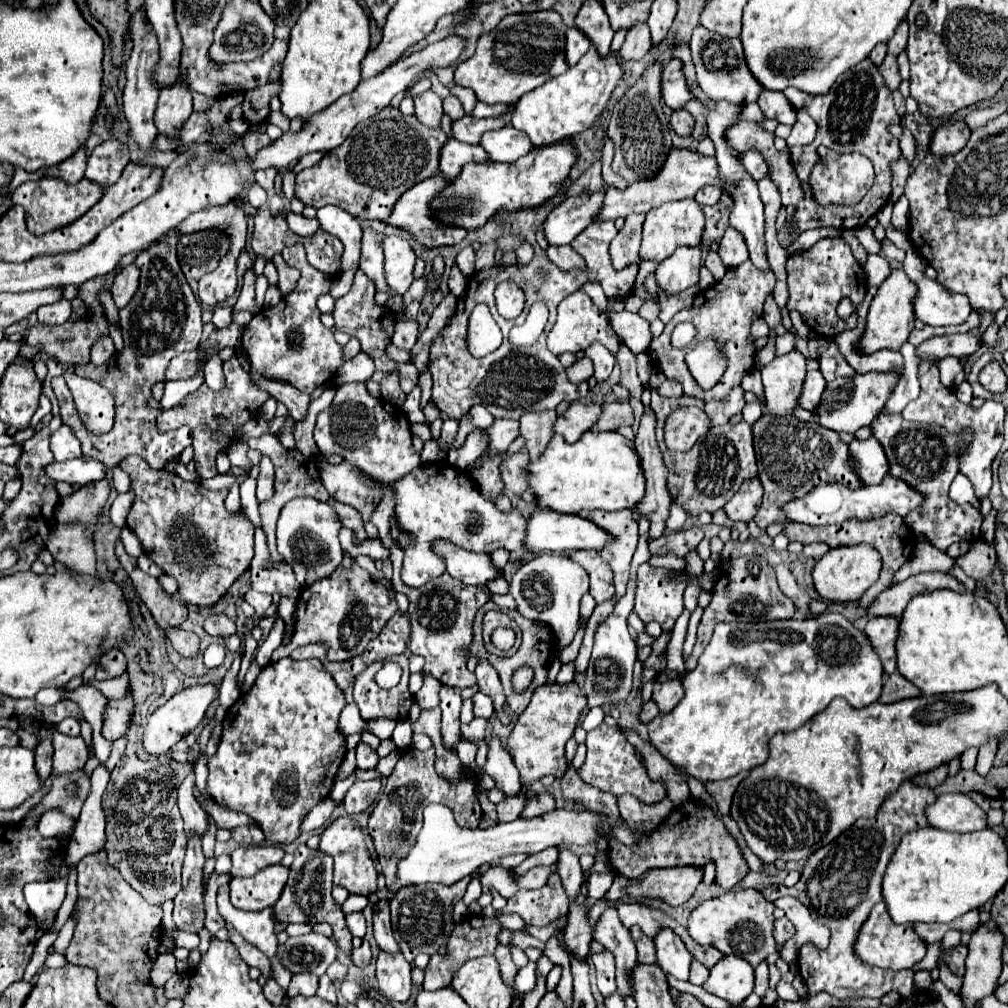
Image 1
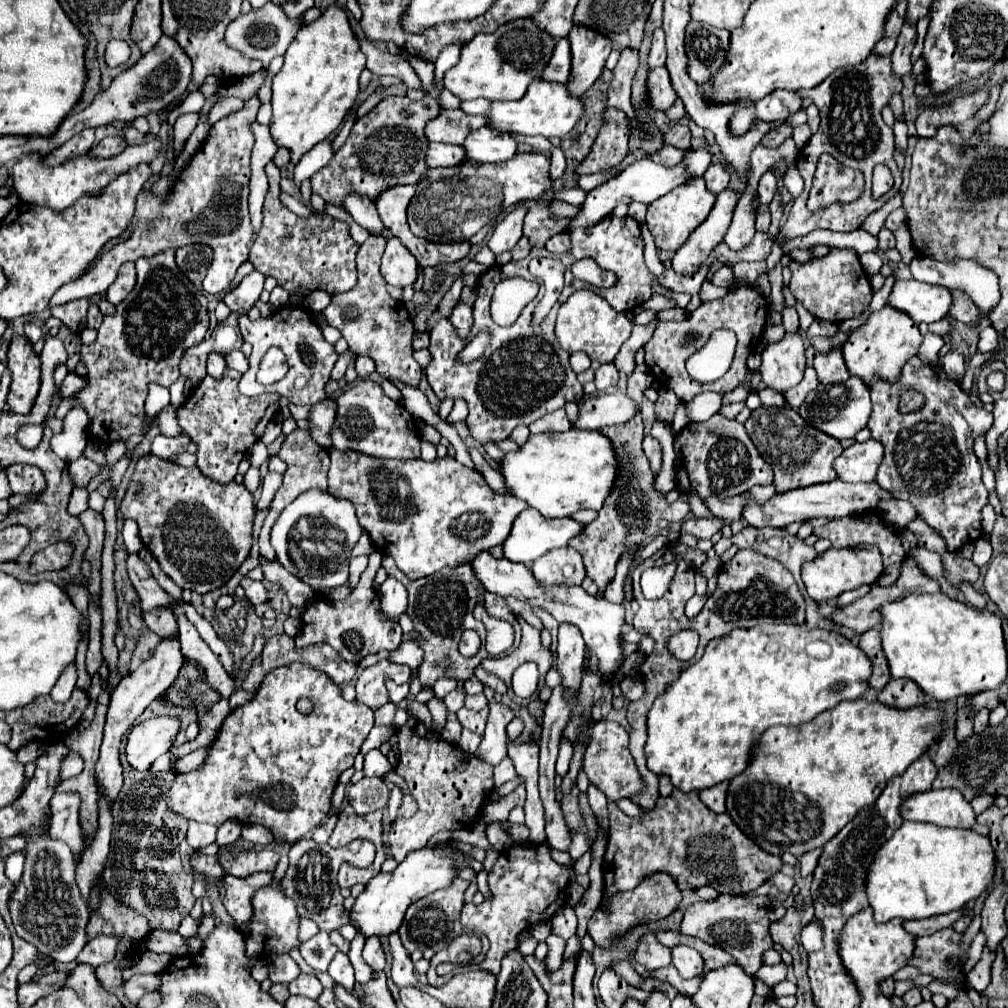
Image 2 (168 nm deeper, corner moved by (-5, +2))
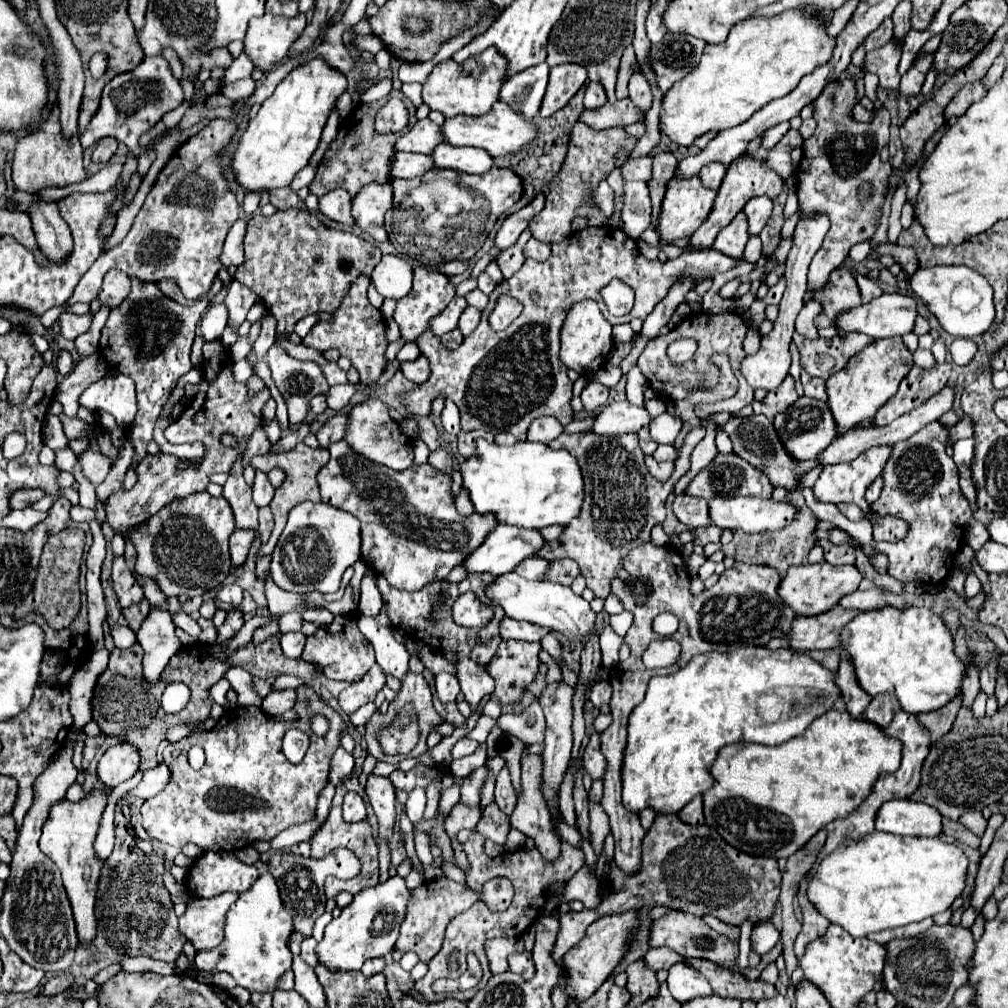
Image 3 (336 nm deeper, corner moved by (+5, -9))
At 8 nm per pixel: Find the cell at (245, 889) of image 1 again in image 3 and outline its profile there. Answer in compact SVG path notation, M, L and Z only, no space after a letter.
M222 893L210 899L190 899L186 913L178 917L178 929L196 951L220 945L224 937L224 917L230 905L238 899L236 893Z

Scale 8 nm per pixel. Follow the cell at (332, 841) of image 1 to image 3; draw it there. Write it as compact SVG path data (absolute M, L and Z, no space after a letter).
M332 807L326 823L318 829L318 833L312 837L312 851L310 851L310 857L312 859L320 859L324 855L328 855L330 851L334 851L336 847L346 847L346 849L352 849L356 853L356 857L360 857L360 873L354 877L354 879L348 879L348 881L340 881L336 877L328 877L326 883L324 883L324 889L326 889L326 897L332 899L336 897L340 891L348 891L352 895L360 893L362 889L366 887L372 887L378 883L378 845L374 843L374 837L372 837L372 829L370 829L370 823L368 821L360 821L360 823L346 823L342 819L342 809L340 807Z

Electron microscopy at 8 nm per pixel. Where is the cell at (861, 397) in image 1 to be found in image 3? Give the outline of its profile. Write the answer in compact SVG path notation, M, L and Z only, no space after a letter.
M802 397L792 407L778 413L774 417L774 429L776 429L776 433L780 433L782 445L788 449L788 453L792 453L792 457L796 457L796 461L816 459L816 455L820 451L824 451L838 437L828 403L816 401L810 397Z

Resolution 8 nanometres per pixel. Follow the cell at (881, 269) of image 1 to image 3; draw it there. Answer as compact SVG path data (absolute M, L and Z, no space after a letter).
M858 277L858 287L862 291L862 303L870 303L872 299L882 295L882 289L874 281L870 281L866 277Z

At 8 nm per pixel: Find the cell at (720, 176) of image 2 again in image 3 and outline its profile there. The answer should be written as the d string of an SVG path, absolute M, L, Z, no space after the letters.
M714 161L710 165L704 165L704 169L700 171L702 183L706 187L710 187L710 189L718 189L722 179L724 179L724 175L726 175L726 167L722 163L718 163L718 161Z

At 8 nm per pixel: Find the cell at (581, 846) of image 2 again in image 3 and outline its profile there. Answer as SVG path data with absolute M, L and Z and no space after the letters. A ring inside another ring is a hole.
M474 831L464 841L462 849L464 849L464 853L468 857L468 863L470 863L470 869L466 871L466 885L468 887L482 887L492 877L508 877L514 883L516 893L514 893L514 899L512 899L510 907L506 911L502 911L502 913L494 913L484 903L476 903L468 911L460 913L458 917L454 917L450 921L450 925L446 927L446 939L444 939L444 945L442 945L440 953L428 963L428 973L420 981L416 981L414 985L430 1001L438 1001L438 999L442 1001L446 997L456 997L460 1001L470 1001L478 993L476 989L482 989L488 983L488 979L490 979L490 969L488 969L488 961L486 961L486 955L484 955L484 941L490 939L490 937L518 937L518 935L522 935L538 919L538 911L540 911L540 907L546 901L546 891L544 889L552 881L562 881L564 877L572 877L584 865L584 853L582 853L582 849L576 849L576 847L568 845L566 841L562 841L562 853L560 853L560 857L554 863L544 861L542 855L536 849L532 849L532 851L516 851L516 853L502 853L496 859L490 859L484 853L484 849L482 849L482 835L478 831ZM454 949L462 957L466 957L468 953L474 953L478 957L478 961L482 965L482 979L480 979L480 983L474 989L464 991L462 995L458 993L458 995L440 995L438 997L432 991L432 983L436 979L440 979L440 977L454 977L452 971L450 971L450 967L448 967L448 957L450 957L450 953Z

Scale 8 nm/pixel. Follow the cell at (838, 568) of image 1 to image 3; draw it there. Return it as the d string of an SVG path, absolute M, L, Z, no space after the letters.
M826 561L810 565L792 565L784 579L778 585L778 593L782 601L796 613L796 615L820 615L832 609L844 595L850 595L858 589L862 581L862 573L854 565L830 565Z

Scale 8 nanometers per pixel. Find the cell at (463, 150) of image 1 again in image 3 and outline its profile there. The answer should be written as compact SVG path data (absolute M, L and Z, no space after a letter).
M396 151L396 157L392 157L390 173L392 177L398 177L398 179L412 179L412 177L426 173L432 167L434 167L434 161L430 155Z

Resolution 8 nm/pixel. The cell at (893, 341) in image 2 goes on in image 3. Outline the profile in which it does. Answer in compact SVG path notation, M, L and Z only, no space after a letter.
M888 337L868 345L864 351L854 355L842 371L834 373L826 381L826 393L828 407L832 409L832 417L836 421L836 433L844 435L846 431L860 427L862 423L872 421L876 411L896 393L900 381L906 377L912 363L912 353L904 347L902 337Z

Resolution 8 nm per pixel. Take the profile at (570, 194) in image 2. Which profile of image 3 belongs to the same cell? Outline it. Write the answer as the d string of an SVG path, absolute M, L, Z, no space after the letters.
M538 193L524 209L520 209L520 211L508 215L508 217L504 219L504 223L502 223L502 227L500 227L498 235L496 235L496 239L494 239L494 245L496 245L498 249L502 249L502 251L508 249L510 245L514 245L516 239L520 237L520 233L522 233L522 231L528 227L528 223L532 221L532 217L542 211L542 207L544 207L544 193Z

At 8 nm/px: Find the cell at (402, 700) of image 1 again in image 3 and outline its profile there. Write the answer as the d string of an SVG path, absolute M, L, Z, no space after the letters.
M374 665L360 681L348 685L340 695L338 695L338 705L340 709L350 715L354 713L360 705L368 703L368 701L374 701L376 699L376 693L384 687L386 683L386 677L384 677L384 671L380 669L380 665Z

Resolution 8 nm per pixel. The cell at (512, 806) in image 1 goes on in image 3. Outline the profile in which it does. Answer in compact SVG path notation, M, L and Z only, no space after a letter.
M506 767L496 777L496 805L506 815L510 815L512 809L516 807L516 793L514 793L514 787L510 783L510 773Z

